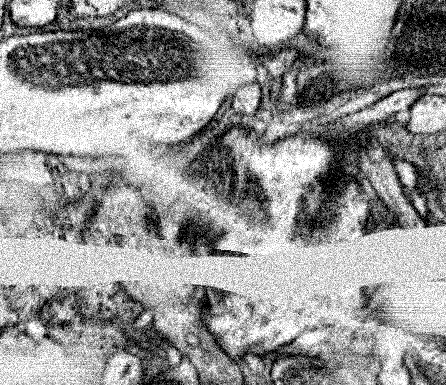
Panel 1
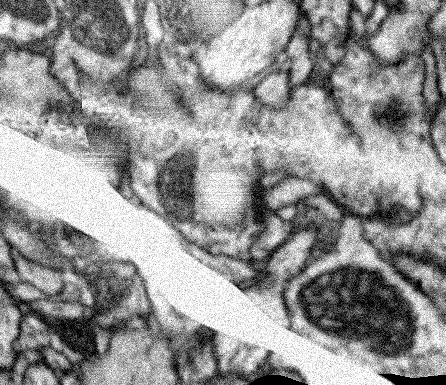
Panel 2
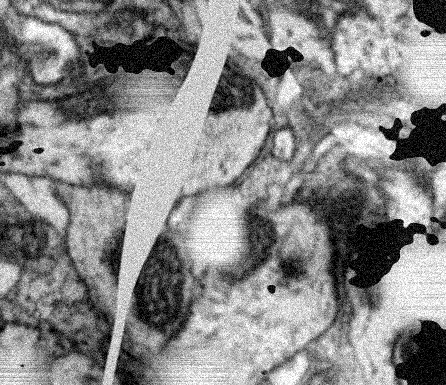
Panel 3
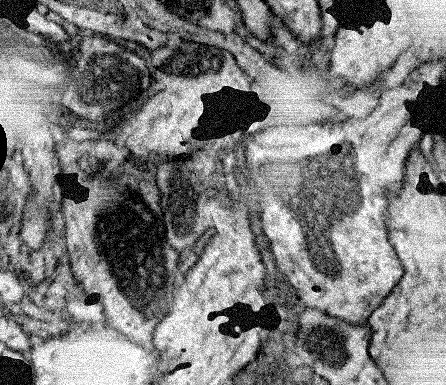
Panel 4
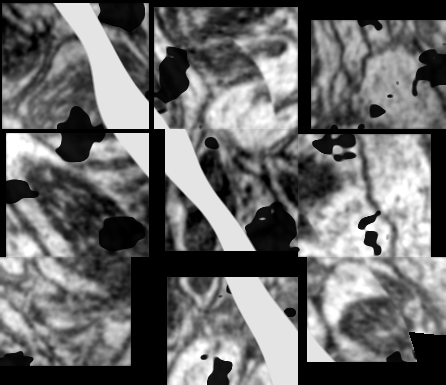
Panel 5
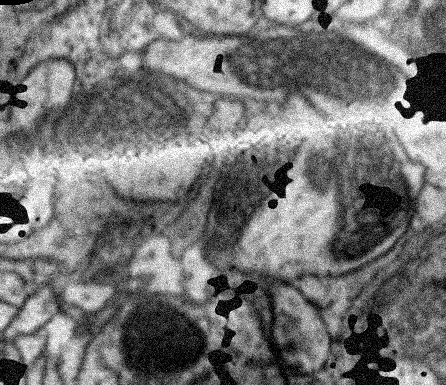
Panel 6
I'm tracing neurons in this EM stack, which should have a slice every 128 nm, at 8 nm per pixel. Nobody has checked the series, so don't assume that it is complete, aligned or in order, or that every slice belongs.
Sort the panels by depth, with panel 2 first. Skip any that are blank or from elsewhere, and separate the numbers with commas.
2, 5, 4, 3, 1, 6

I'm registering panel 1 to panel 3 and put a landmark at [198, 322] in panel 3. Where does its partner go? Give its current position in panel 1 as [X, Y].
[198, 313]

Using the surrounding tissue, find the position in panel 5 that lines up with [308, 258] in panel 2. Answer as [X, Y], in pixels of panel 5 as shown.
[326, 278]

